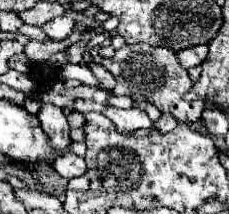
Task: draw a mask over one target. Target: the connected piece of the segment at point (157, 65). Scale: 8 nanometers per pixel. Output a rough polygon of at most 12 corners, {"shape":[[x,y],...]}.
{"shape":[[125,44],[99,56],[129,96],[195,124],[203,100],[185,102],[193,86],[173,50]]}

